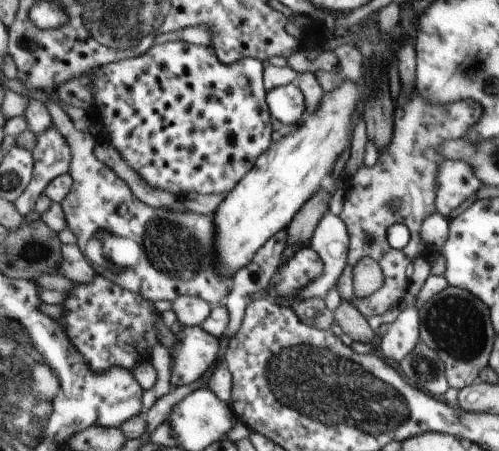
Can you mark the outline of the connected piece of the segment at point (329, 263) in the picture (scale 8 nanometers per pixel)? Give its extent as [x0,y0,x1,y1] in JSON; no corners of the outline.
[275,210,349,308]

